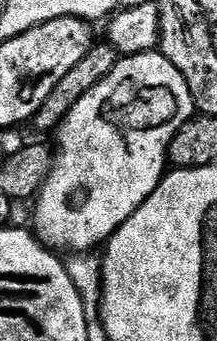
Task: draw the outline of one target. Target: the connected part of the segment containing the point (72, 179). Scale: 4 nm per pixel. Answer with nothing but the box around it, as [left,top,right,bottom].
[33,50,196,254]

